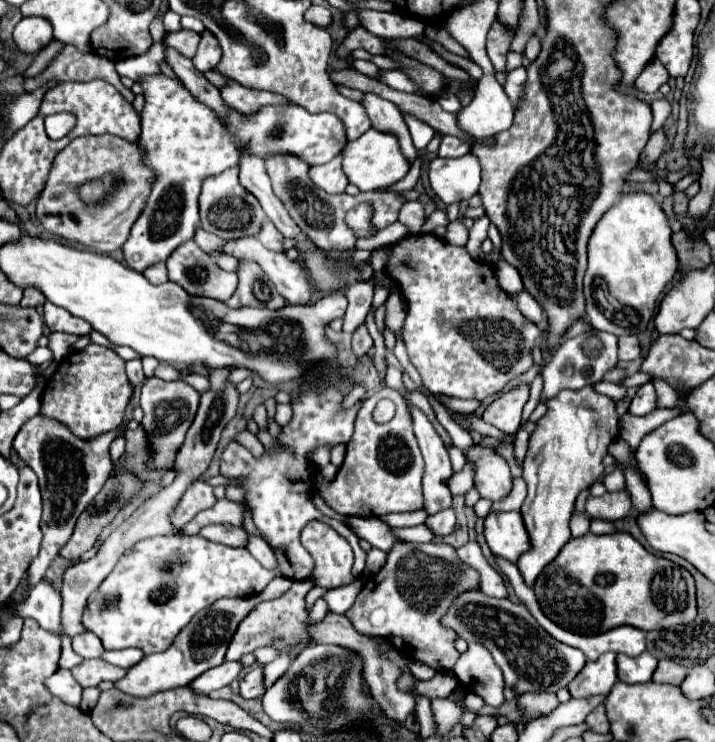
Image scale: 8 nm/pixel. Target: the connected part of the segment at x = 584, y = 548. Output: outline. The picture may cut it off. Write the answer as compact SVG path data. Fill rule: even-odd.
M589 532L585 536L569 540L561 548L559 556L537 578L535 596L549 620L559 624L561 628L567 628L583 636L601 634L623 624L635 626L645 632L663 630L677 624L689 624L697 616L693 576L685 568L673 564L671 560L647 552L631 534L625 532L613 532L603 536Z

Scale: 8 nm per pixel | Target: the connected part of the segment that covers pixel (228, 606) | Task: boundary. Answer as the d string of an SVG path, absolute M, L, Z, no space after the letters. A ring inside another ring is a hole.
M275 578L269 582L269 586L255 596L249 598L221 598L219 602L215 602L211 608L201 610L197 616L193 616L193 620L177 634L173 646L161 654L149 654L145 656L139 664L131 666L125 674L125 678L115 682L115 688L137 696L137 698L145 698L145 696L155 696L157 692L167 692L179 686L189 686L193 682L193 678L197 678L199 674L203 674L209 668L219 666L225 660L225 650L229 646L229 640L235 632L235 628L239 626L239 622L251 612L251 608L263 600L273 600L279 598L281 594L285 594L291 588L291 580L289 578Z

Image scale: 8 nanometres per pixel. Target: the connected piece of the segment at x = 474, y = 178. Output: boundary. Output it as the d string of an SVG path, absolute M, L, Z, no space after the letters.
M473 154L461 158L435 158L429 166L429 182L433 192L445 202L469 200L481 184L481 166Z

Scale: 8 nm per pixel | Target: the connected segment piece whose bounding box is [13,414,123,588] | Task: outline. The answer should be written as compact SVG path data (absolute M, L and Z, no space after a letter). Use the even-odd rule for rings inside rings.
M37 414L29 422L21 426L13 440L13 448L19 458L37 474L41 498L43 498L43 516L41 516L41 532L43 542L39 556L31 562L27 570L27 588L39 584L51 566L51 562L59 556L59 550L67 544L73 534L75 522L85 506L95 498L95 494L103 488L105 480L111 476L111 460L109 460L109 444L121 436L123 424L111 432L97 436L97 440L81 440L65 428L65 424L57 420L49 420L47 416Z

